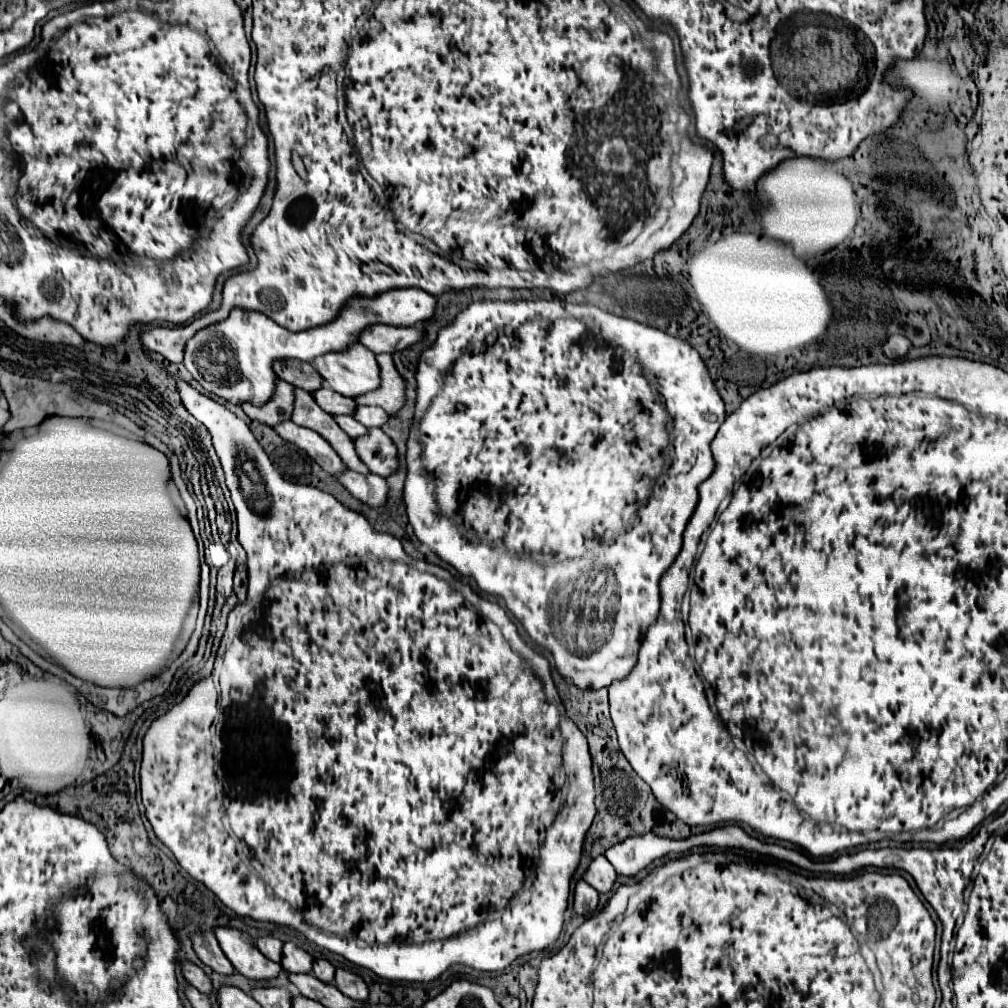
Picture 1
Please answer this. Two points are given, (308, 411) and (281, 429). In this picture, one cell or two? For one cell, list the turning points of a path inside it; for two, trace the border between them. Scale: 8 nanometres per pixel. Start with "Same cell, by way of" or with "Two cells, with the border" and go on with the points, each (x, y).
Two cells, with the border (290, 420), (299, 426), (315, 430), (317, 434), (323, 436), (331, 445), (331, 448), (338, 454), (338, 457), (345, 463), (346, 469)

